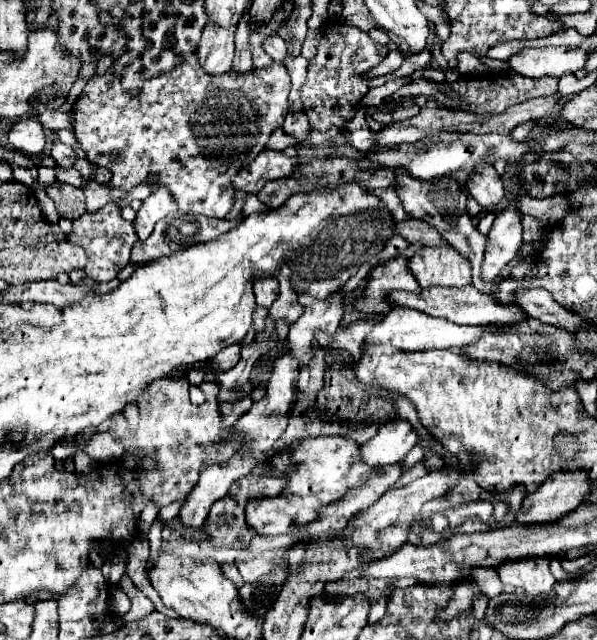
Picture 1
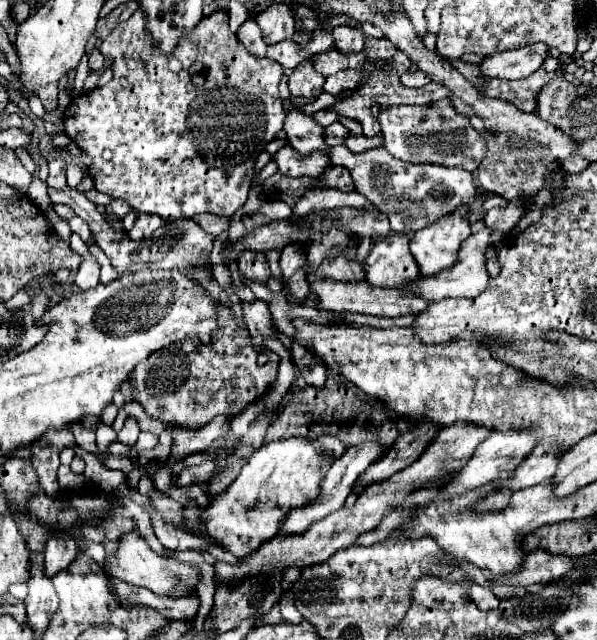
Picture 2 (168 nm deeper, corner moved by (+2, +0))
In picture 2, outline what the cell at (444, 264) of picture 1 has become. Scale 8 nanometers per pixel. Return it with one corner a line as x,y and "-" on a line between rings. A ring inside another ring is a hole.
459,209
413,235
411,255
423,277
437,275
441,269
449,269
457,263
459,247
471,235
467,217
469,213

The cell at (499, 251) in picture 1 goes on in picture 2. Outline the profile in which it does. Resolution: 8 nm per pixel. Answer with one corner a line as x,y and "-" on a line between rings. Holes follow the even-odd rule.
483,227
479,233
469,235
463,241
463,247
459,251
459,263
443,269
441,273
433,277
421,277
417,283
409,283
403,287
405,291
413,291
419,297
425,297
429,301
441,301
445,297
477,297
479,293
485,291
485,285
489,283
489,273
487,273
487,247
491,247
491,229

